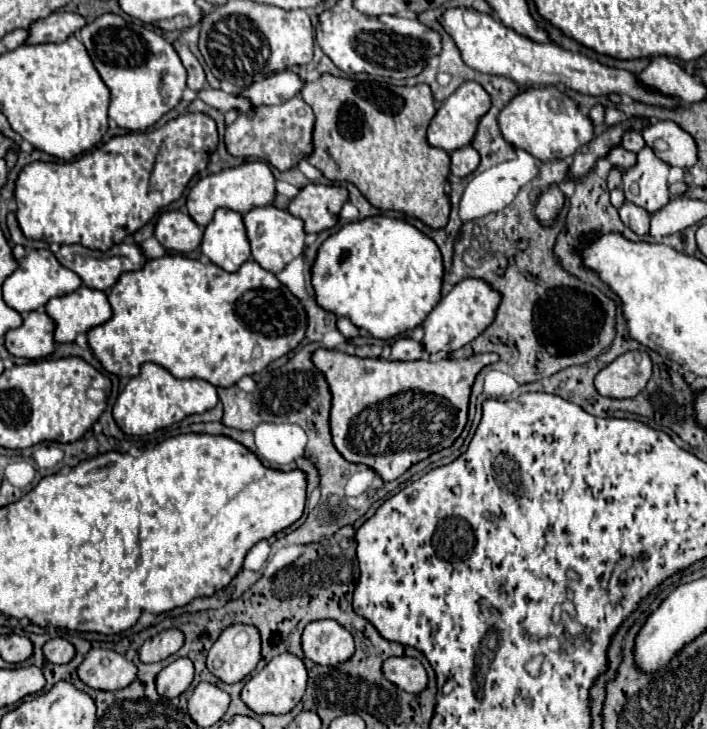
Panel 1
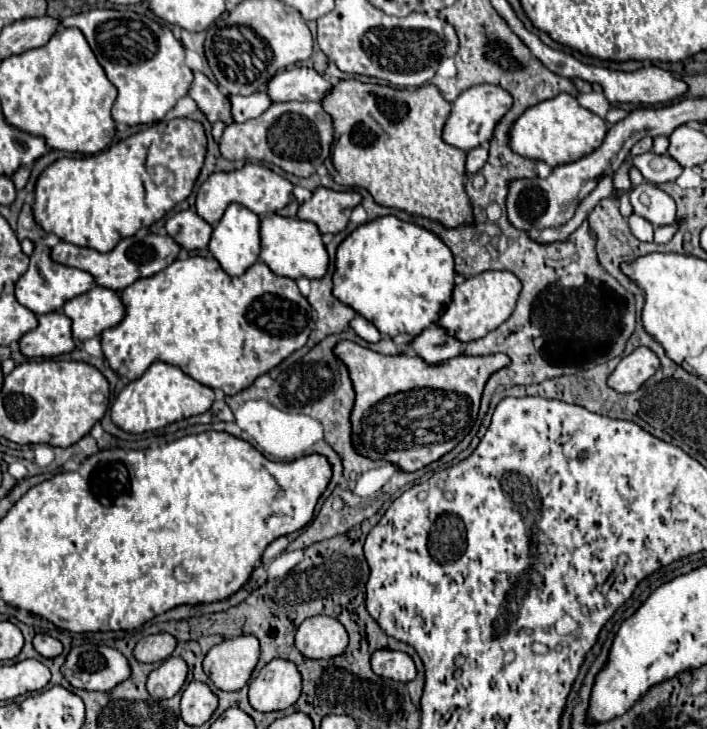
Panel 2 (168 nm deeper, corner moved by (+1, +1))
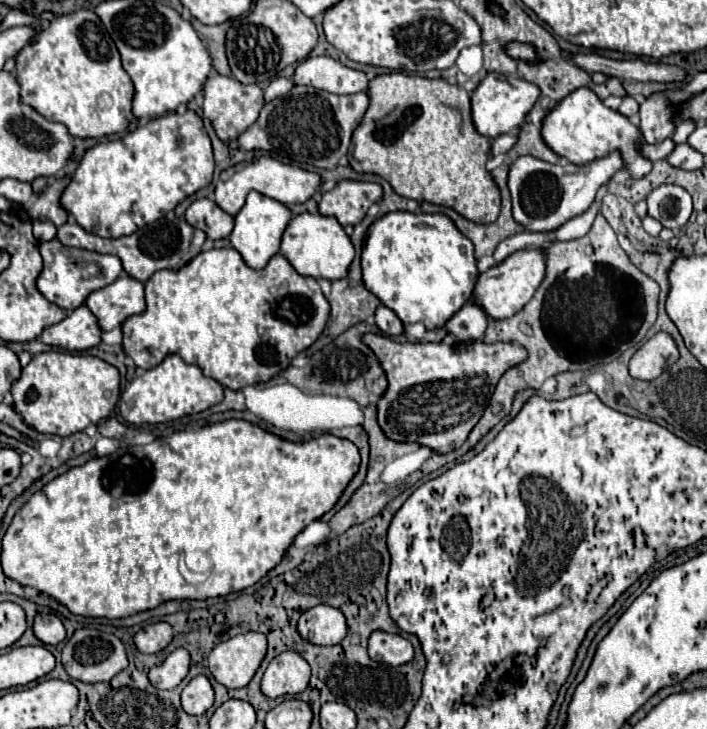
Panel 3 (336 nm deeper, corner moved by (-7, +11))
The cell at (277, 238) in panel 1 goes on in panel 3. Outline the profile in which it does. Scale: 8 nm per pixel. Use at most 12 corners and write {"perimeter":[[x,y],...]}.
{"perimeter":[[299,214],[281,252],[301,276],[345,278],[355,248],[331,216]]}

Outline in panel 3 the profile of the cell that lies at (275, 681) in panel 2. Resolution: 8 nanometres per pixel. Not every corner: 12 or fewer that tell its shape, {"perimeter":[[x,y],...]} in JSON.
{"perimeter":[[283,652],[267,666],[267,698],[299,694],[311,678],[297,652]]}

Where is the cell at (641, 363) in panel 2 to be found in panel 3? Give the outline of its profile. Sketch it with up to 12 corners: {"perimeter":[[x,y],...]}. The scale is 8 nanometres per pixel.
{"perimeter":[[657,332],[631,358],[629,372],[655,380],[679,360],[675,340]]}

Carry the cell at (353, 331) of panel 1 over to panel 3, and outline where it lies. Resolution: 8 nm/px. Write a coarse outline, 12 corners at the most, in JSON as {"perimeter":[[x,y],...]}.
{"perimeter":[[379,306],[375,312],[377,326],[389,334],[399,336],[405,332],[399,316]]}

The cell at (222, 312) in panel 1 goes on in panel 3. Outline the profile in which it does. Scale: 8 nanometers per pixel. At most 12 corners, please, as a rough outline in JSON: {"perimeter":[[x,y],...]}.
{"perimeter":[[235,248],[145,282],[123,324],[231,390],[269,382],[331,312],[285,256]]}

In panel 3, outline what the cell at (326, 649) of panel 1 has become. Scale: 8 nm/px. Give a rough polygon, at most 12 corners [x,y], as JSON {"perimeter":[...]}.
{"perimeter":[[319,604],[301,614],[297,632],[331,646],[347,636],[341,610]]}

